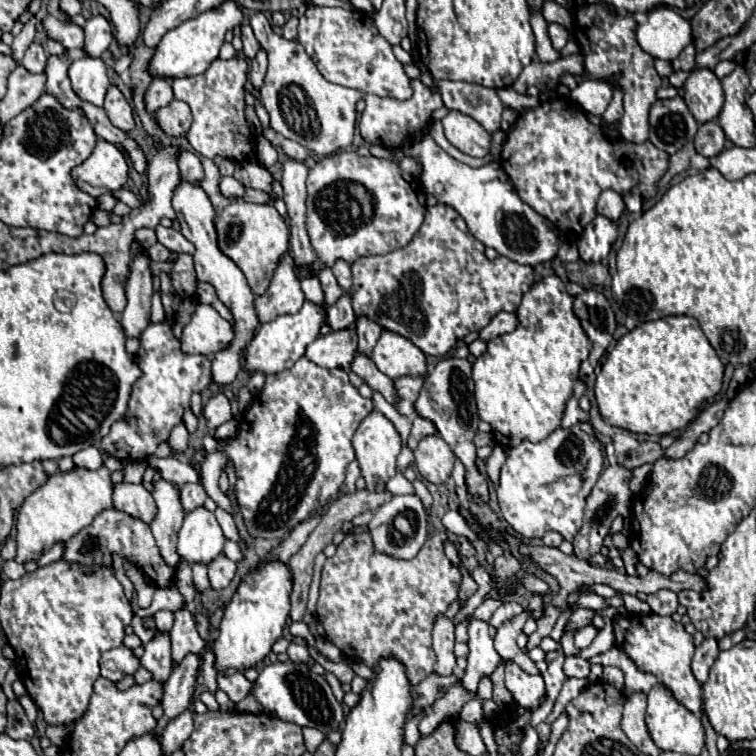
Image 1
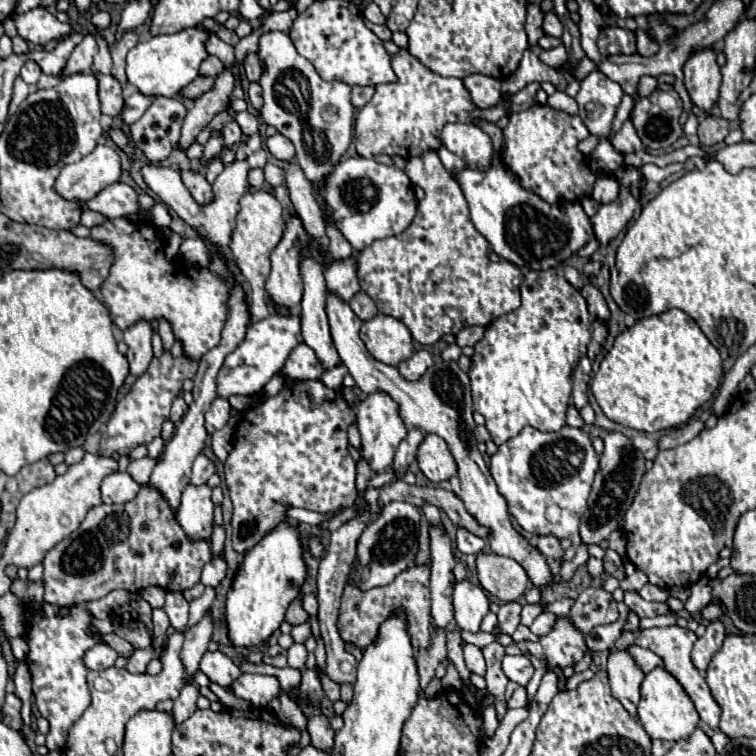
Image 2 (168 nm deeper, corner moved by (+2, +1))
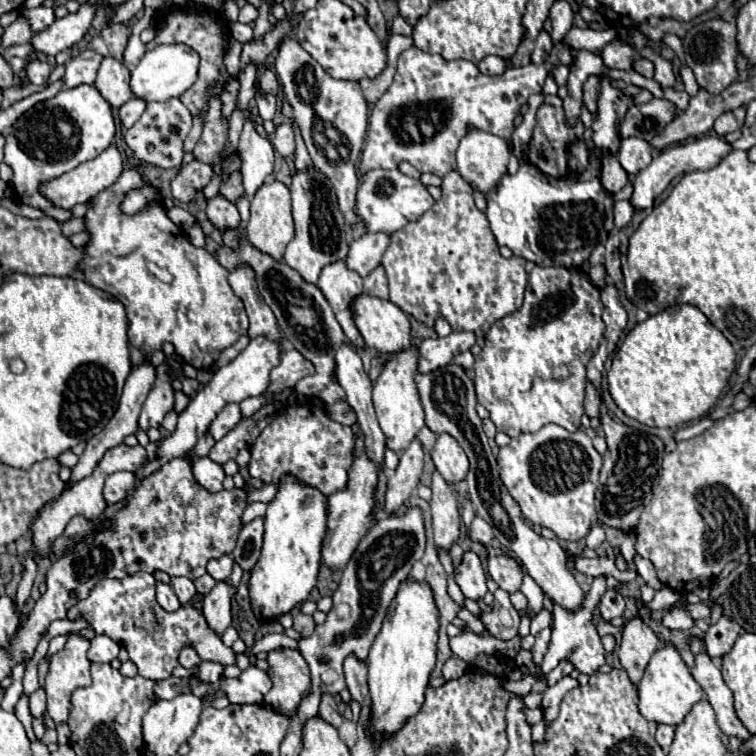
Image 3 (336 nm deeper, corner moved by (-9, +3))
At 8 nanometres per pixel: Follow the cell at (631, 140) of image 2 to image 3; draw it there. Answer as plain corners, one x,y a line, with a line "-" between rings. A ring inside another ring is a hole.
629,137
629,139
621,141
621,149
619,149
617,157
619,157
621,167
627,173
637,175
643,167
647,167
651,163
651,147
643,139

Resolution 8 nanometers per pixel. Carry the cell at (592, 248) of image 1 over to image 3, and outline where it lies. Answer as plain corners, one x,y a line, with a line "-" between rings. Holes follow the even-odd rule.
705,135
705,137
699,137
687,145
675,145
675,147
669,147
665,151
659,153
659,157
655,157
651,161
649,167
645,167
637,179
633,181
635,183
635,191
631,195
631,203
635,209
647,209
649,205
653,207
653,201
660,195
671,183
673,177
681,175
681,173
689,173
689,171
705,171
705,169
711,169
715,167
715,163
721,163
729,153
733,151
731,143
727,143
725,139
717,137
717,135

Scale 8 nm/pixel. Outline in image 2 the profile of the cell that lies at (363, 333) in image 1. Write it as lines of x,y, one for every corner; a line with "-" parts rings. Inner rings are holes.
356,293
352,299
350,299
350,309
360,317
360,321
370,321
372,317
376,317
376,305
374,305
374,301
368,297
368,295
364,295
364,293

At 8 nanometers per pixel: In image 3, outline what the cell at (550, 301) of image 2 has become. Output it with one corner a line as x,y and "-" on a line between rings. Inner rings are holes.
535,265
529,273
525,301
515,311
495,321
485,335
485,345
475,357
475,393
477,401
489,411
489,419
497,431
517,437
519,433
539,431
547,423
555,423
567,431
581,427
585,399
585,365
597,351
603,339
605,323
601,319
599,289
587,279
583,269
541,267

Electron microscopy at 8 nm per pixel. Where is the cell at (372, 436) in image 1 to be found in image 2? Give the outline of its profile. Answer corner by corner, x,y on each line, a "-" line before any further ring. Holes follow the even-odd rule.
382,391
372,393
364,401
360,401
356,423
358,423
360,437
362,437
362,457
364,457
364,461
368,461
368,465
374,473
386,471
392,465
392,459
394,459
394,453
396,453
400,441
406,437
406,427
404,427
400,415
398,415
396,403

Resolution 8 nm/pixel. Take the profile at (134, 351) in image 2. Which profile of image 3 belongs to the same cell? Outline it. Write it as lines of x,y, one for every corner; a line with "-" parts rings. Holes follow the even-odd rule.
141,363
137,369
133,369
133,371
131,371
131,375
127,377
127,383
125,383
123,395
121,395
121,399
119,399
119,409
115,411
115,415
111,417
111,421
105,425
105,429
103,429
99,435
91,437
91,439
87,441
87,447
85,447
83,455
79,457
79,463
71,469
71,479
69,479
67,487
69,487
71,483
77,483
77,481
85,479
87,475
91,475
91,473
93,473
93,469
97,467
99,459
101,459
101,457
103,457
111,447
121,445
121,443
123,443
123,439
125,439
127,435
133,435
133,433
137,431
137,419
139,419
141,405
143,405
143,401
145,401
145,397
147,397
149,389
153,387
153,383
155,383
155,369
153,369
153,365
151,365
151,363

